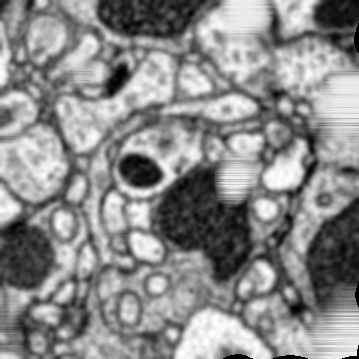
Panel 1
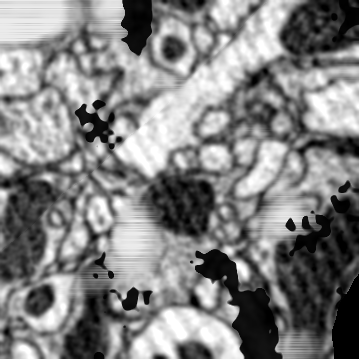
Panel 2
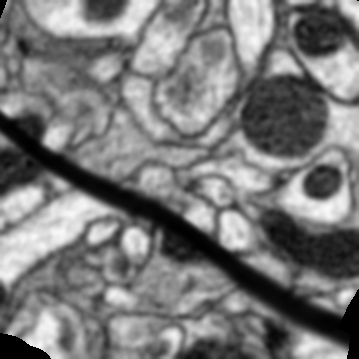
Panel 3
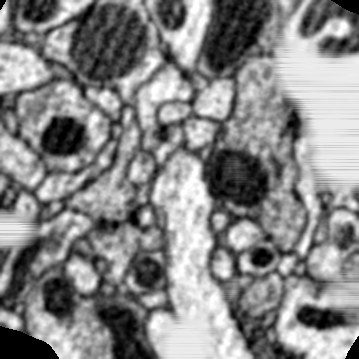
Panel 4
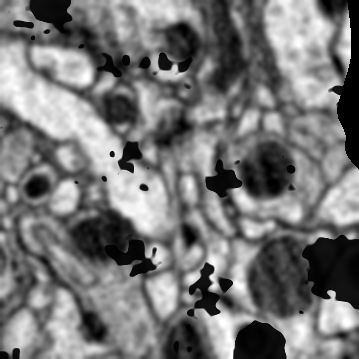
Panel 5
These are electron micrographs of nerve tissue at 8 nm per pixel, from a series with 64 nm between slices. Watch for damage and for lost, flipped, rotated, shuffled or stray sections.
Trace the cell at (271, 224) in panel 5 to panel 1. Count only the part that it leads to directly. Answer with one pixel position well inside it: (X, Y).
(77, 185)

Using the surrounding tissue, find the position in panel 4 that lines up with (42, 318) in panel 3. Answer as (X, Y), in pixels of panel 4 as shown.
(294, 338)

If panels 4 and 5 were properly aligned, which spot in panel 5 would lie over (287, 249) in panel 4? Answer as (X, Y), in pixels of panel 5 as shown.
(20, 209)

